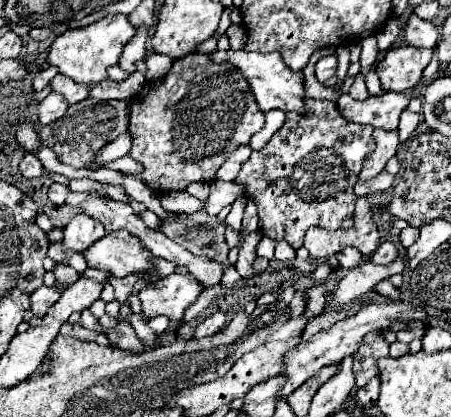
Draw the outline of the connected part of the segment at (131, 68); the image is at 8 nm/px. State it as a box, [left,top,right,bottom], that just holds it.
[119,28,147,72]

